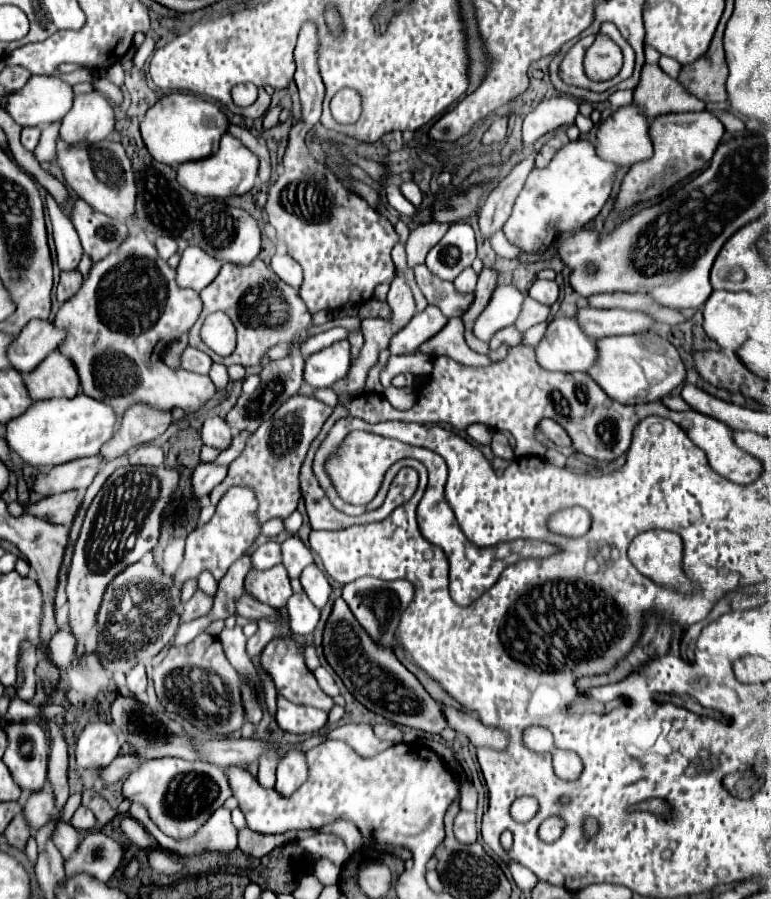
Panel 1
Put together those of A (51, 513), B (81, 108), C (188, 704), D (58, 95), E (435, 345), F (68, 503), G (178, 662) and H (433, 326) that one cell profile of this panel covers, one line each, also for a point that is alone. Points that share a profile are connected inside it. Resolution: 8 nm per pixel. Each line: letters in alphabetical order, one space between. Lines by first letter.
A F
B
C G
D
E
H

